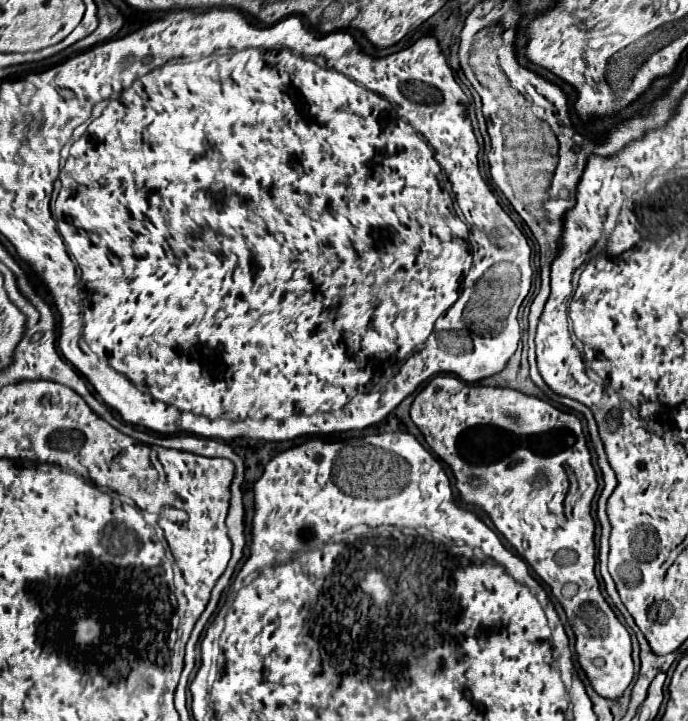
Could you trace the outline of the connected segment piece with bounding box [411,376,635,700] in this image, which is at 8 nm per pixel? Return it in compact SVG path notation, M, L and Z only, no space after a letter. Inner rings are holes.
M435 376L415 396L411 404L411 418L425 436L429 448L453 470L461 500L477 504L483 512L487 512L495 528L507 538L517 554L525 558L537 576L551 586L553 596L567 610L569 624L575 632L577 662L589 678L593 690L607 700L619 700L631 684L635 672L631 660L631 640L629 632L603 598L595 576L595 518L591 514L591 502L599 484L577 414L563 412L545 400L513 388L473 386L451 376ZM471 472L483 480L481 488L469 486Z

